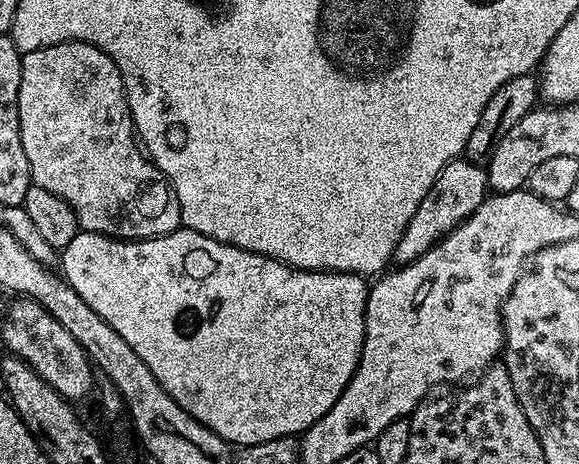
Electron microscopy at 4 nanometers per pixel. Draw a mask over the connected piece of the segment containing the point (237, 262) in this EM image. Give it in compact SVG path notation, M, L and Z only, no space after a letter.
M180 227L176 232L166 236L152 236L149 240L118 240L104 236L98 232L78 231L65 248L60 249L60 275L64 276L70 286L143 358L147 370L155 374L159 386L191 414L203 426L207 426L219 438L230 446L244 446L271 442L284 436L296 437L305 433L312 424L319 422L335 402L339 402L339 394L351 382L355 370L359 366L359 358L365 341L365 307L369 297L366 277L357 276L354 272L308 272L302 268L293 268L282 260L267 258L263 254L255 254L251 250L243 250L239 246L231 246L223 242L215 242L215 238L207 238L203 234L193 232L190 228Z

